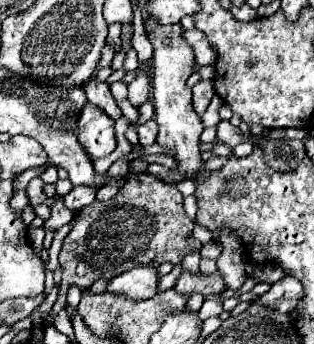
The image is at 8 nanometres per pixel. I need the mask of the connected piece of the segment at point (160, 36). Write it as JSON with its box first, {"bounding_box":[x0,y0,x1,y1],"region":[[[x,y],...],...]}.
{"bounding_box":[144,18,204,172],"region":[[[148,18],[144,22],[148,40],[154,46],[152,56],[152,94],[154,94],[154,108],[156,108],[156,122],[158,122],[158,144],[166,148],[176,150],[176,160],[180,162],[178,168],[182,172],[196,172],[202,168],[200,158],[200,134],[204,130],[200,116],[192,108],[192,90],[186,86],[186,80],[190,78],[194,70],[194,50],[190,50],[190,44],[184,42],[182,32],[184,28],[178,26],[162,26],[158,18]]]}

